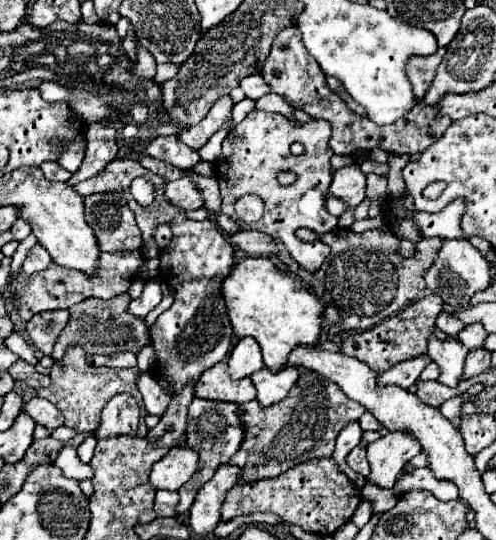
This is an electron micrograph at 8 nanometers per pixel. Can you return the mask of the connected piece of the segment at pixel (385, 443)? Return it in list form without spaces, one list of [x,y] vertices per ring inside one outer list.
[[[390,432],[384,438],[378,438],[368,444],[368,462],[372,472],[366,480],[380,488],[392,488],[402,474],[404,464],[418,452],[420,444],[416,444],[412,436],[404,436],[404,432]]]

